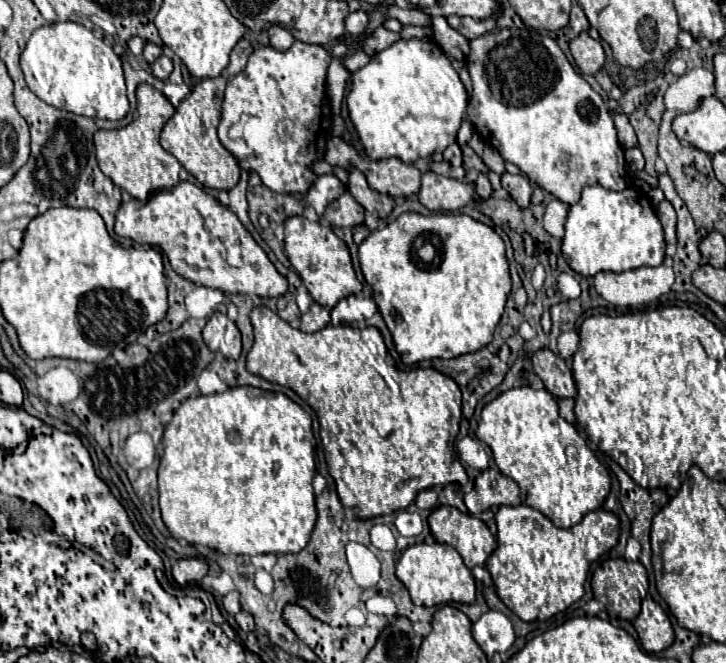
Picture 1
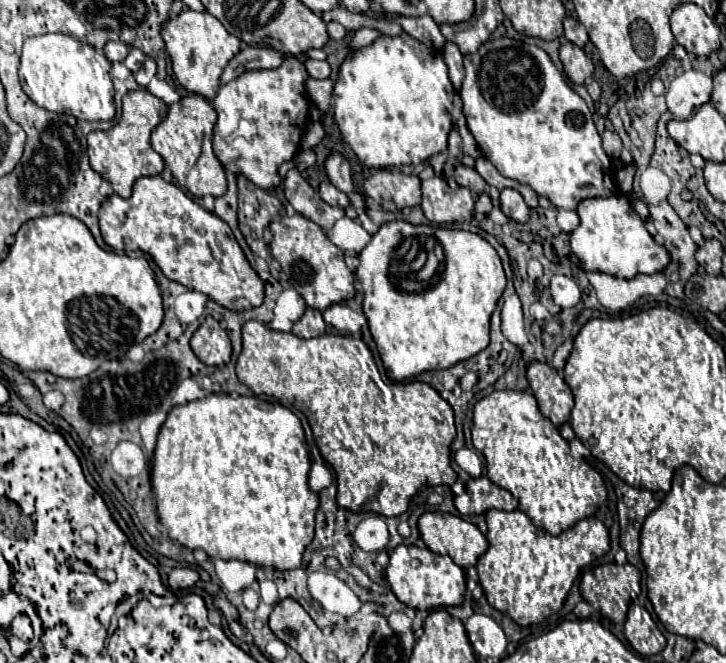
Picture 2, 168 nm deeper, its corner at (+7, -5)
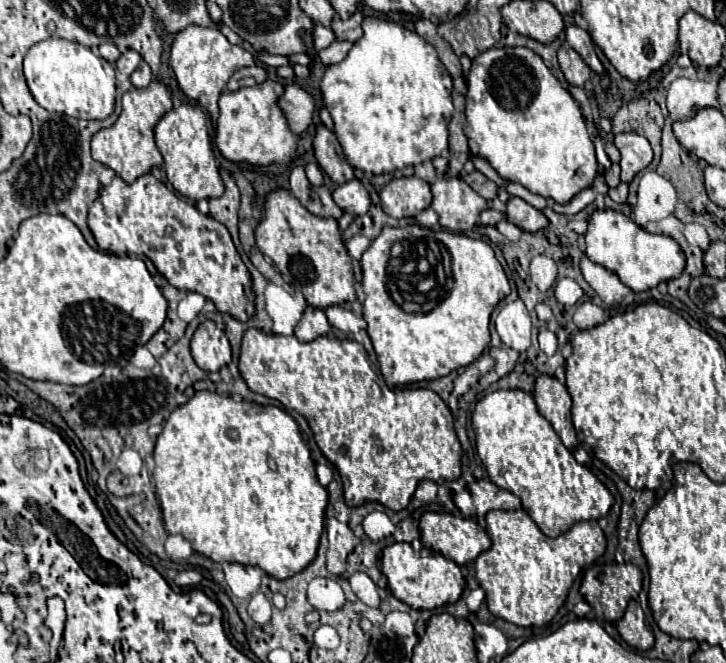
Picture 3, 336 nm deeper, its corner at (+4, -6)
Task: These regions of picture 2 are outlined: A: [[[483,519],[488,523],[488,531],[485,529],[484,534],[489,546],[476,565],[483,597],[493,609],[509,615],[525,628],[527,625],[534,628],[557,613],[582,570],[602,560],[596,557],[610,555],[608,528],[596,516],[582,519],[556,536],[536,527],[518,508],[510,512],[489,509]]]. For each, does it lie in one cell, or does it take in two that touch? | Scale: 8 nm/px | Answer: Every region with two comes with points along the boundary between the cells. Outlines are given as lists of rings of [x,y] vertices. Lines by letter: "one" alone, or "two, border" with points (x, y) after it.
A: one

